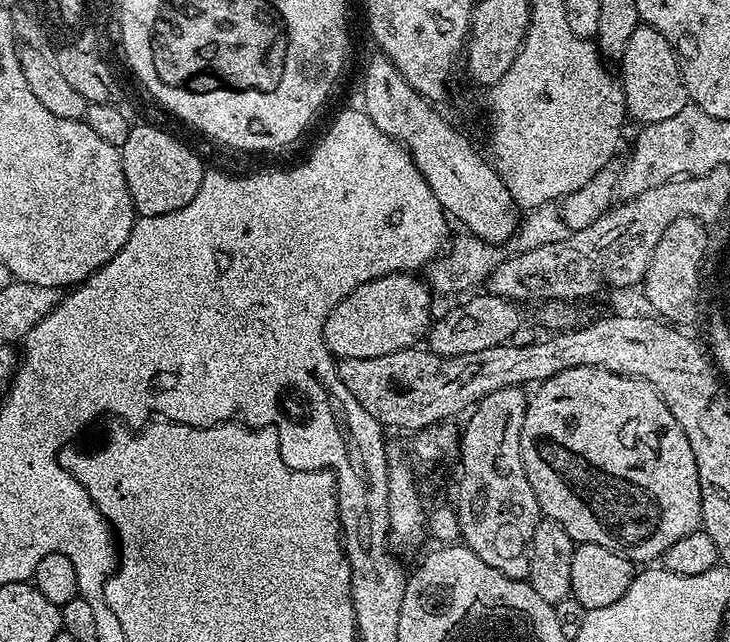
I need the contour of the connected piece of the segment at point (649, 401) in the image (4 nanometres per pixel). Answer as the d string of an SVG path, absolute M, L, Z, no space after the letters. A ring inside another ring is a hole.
M582 364L577 368L562 370L556 376L543 381L537 388L540 389L536 393L531 393L528 408L525 410L525 420L522 422L520 442L522 466L534 490L534 498L538 498L541 513L558 526L562 526L562 530L570 534L572 541L577 545L606 546L637 565L644 566L649 562L659 561L667 548L674 546L674 542L678 542L678 538L686 538L686 534L697 531L701 527L702 494L698 482L698 466L694 462L694 450L690 450L690 442L686 442L686 434L682 426L678 426L674 414L670 414L666 402L651 384L618 372L608 372L605 368L591 368Z

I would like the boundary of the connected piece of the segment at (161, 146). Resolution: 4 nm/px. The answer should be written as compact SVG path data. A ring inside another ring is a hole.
M152 124L129 127L120 157L126 186L132 195L132 206L140 216L170 214L189 204L194 194L198 194L206 171L206 165L182 141Z

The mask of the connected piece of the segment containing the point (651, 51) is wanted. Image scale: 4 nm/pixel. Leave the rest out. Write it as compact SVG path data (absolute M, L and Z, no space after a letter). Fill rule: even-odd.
M647 26L636 28L634 34L630 34L620 66L618 83L624 90L624 107L627 115L637 120L637 125L666 122L666 118L674 118L674 114L690 102L680 57L672 49L672 43L658 30Z

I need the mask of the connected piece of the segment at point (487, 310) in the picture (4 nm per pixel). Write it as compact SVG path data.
M485 294L485 296L469 295L465 304L452 308L444 317L433 319L426 332L428 351L439 356L465 356L478 350L490 350L490 346L498 346L511 341L514 330L525 323L526 316L519 303L501 296Z

